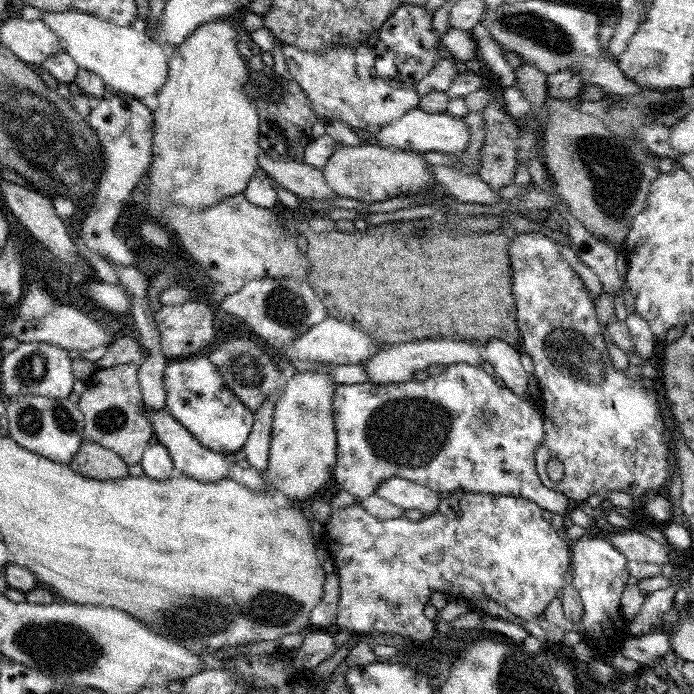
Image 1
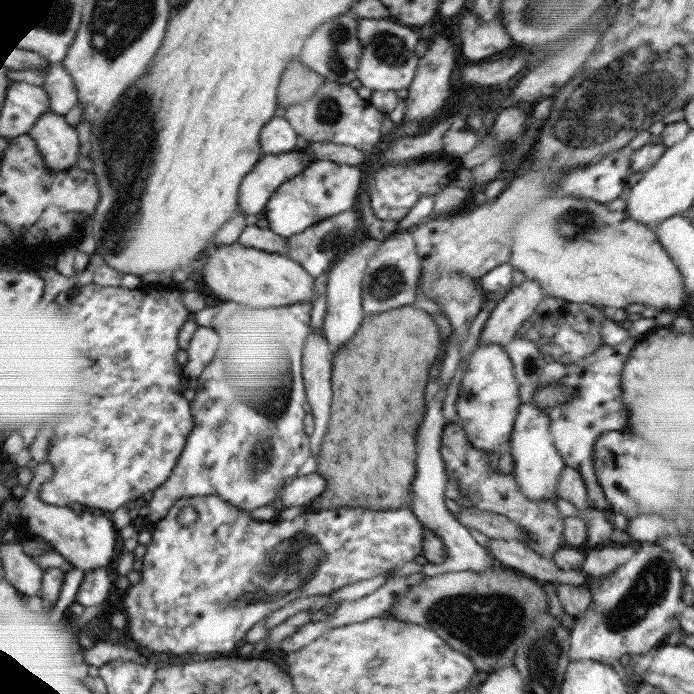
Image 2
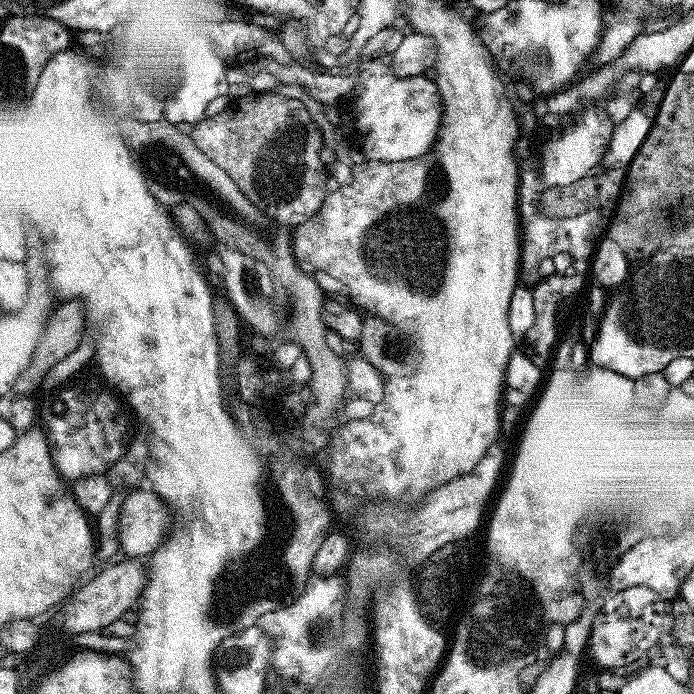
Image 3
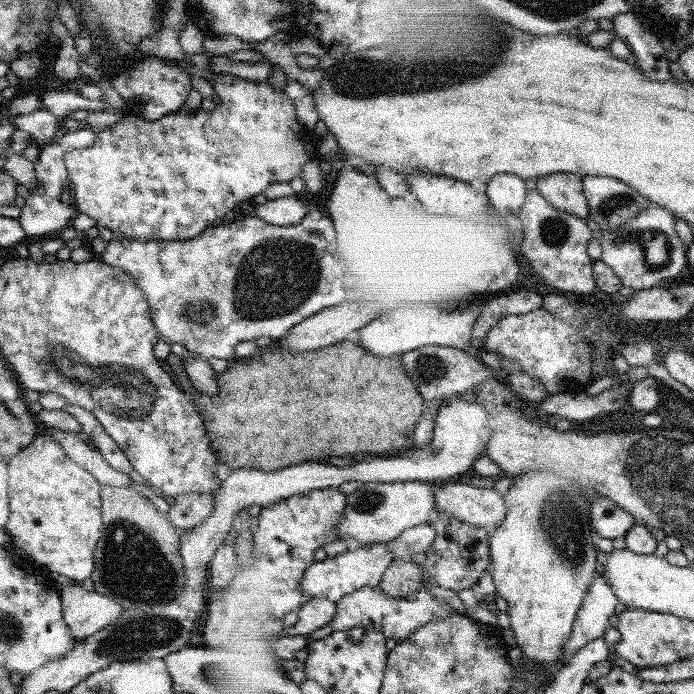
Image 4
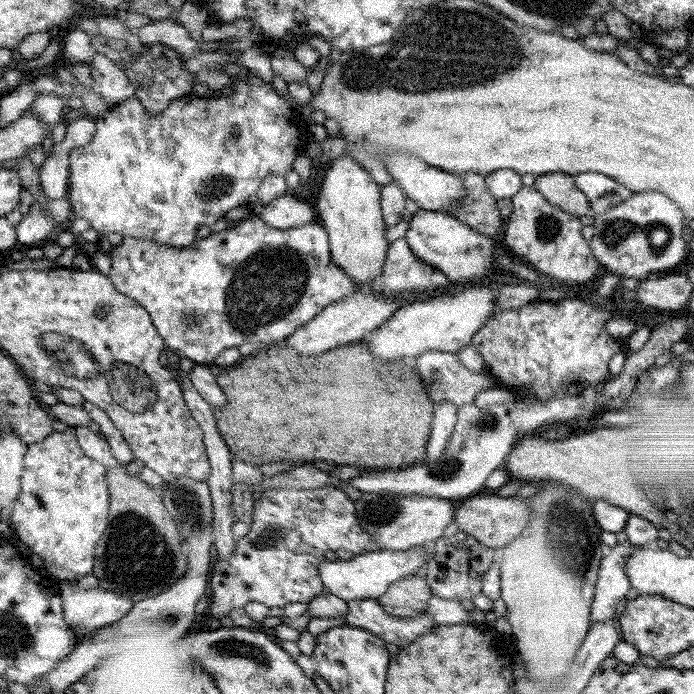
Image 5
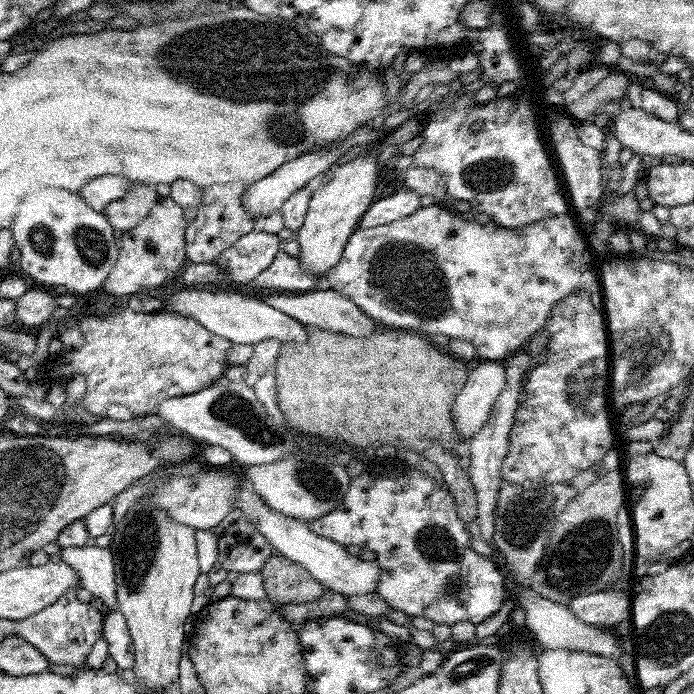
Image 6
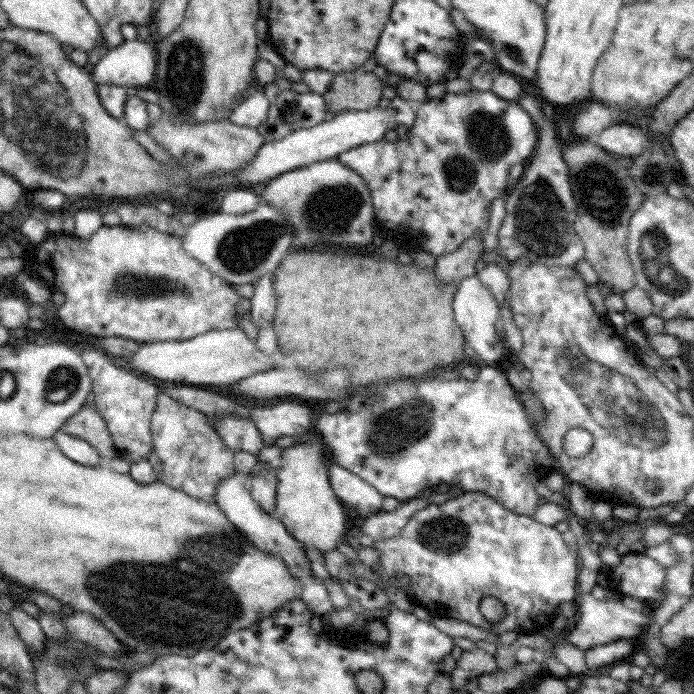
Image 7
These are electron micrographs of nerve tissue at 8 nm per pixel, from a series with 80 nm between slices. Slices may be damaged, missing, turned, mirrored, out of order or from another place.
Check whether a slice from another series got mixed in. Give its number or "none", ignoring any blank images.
3

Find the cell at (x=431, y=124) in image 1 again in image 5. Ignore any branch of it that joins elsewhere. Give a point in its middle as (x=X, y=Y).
(x=366, y=578)

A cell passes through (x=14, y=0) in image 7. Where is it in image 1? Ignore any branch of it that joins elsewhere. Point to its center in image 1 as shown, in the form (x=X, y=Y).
(x=125, y=57)

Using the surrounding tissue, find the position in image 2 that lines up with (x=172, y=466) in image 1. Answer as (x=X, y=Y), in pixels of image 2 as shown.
(x=270, y=151)

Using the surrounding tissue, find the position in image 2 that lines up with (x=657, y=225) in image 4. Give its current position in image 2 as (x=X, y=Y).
(x=366, y=28)

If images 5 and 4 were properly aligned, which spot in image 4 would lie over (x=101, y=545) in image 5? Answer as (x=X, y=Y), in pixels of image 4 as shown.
(x=97, y=550)

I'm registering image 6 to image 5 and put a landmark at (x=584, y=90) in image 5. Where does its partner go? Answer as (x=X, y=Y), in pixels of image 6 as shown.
(x=97, y=83)

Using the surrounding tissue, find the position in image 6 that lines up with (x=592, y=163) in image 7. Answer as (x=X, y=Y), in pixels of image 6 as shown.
(x=561, y=581)

